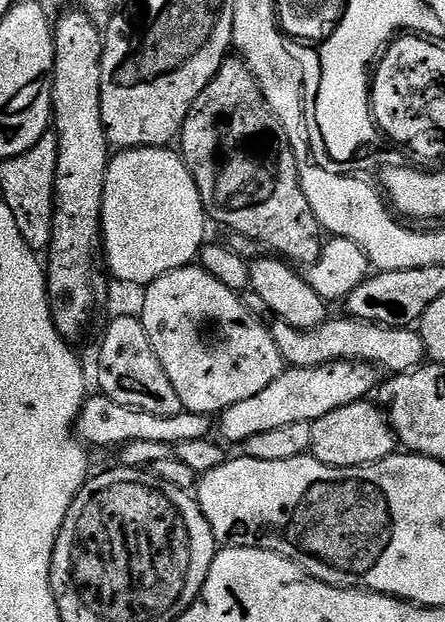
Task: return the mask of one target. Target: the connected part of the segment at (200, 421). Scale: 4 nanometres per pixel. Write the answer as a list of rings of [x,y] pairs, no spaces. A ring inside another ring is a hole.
[[[103,395],[89,396],[80,408],[80,415],[76,418],[74,433],[85,446],[116,445],[123,447],[132,441],[150,440],[175,447],[178,443],[186,443],[190,439],[202,439],[213,432],[214,421],[206,413],[189,413],[187,411],[169,417],[150,415],[146,411],[138,411],[126,407],[122,403],[114,403],[114,399]]]

